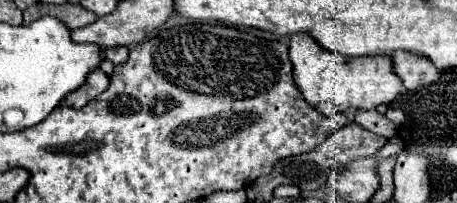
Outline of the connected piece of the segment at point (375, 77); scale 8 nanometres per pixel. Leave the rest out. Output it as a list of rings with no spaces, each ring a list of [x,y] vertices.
[[[293,34],[289,42],[289,60],[293,64],[293,80],[303,98],[317,108],[323,116],[339,116],[349,108],[371,110],[381,104],[393,102],[401,84],[391,72],[389,56],[361,56],[347,58],[321,48],[309,34]]]

